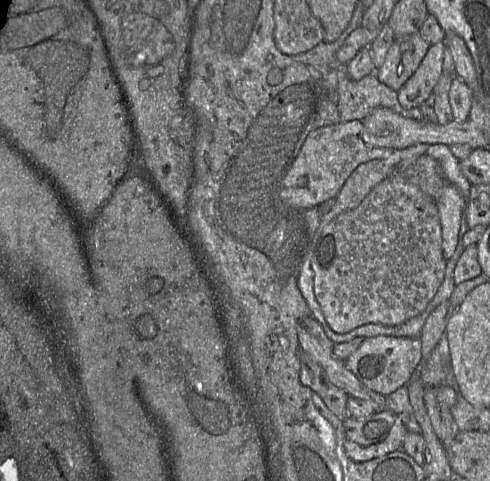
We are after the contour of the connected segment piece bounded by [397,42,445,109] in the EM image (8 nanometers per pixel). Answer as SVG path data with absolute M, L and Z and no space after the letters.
M444 42L431 44L411 77L397 91L404 109L419 107L432 94L443 71Z

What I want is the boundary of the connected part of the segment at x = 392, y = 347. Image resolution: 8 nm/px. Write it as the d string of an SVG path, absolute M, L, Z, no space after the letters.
M379 335L364 338L360 347L344 360L346 367L368 388L384 396L406 386L421 366L420 338Z

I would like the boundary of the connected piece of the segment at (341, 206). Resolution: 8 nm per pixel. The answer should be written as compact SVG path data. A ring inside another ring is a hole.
M418 143L395 149L387 158L360 164L346 180L333 201L320 205L322 223L329 223L338 215L358 207L369 192L387 178L403 160L425 154L429 144Z

